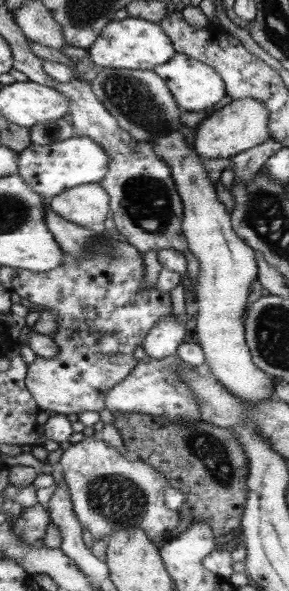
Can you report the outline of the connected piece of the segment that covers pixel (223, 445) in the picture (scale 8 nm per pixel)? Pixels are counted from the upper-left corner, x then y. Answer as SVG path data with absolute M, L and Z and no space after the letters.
M137 412L113 413L113 416L114 421L111 424L113 424L118 429L118 433L120 433L127 451L130 452L131 455L142 459L144 462L150 463L150 466L153 466L156 470L161 471L161 473L165 475L167 479L169 479L169 484L174 488L178 488L178 490L181 490L184 494L184 505L182 505L182 507L178 509L179 513L181 514L181 522L177 526L177 528L173 530L170 538L176 538L183 530L188 529L194 521L208 521L208 524L210 524L212 530L215 532L215 542L220 542L220 544L228 544L228 542L236 540L236 538L240 536L241 516L245 509L248 494L246 486L249 470L248 457L246 455L246 452L244 452L241 443L238 442L237 436L233 434L232 430L216 426L214 423L209 423L202 419L180 422L173 421L172 419L166 417L152 416L151 414L140 414Z

